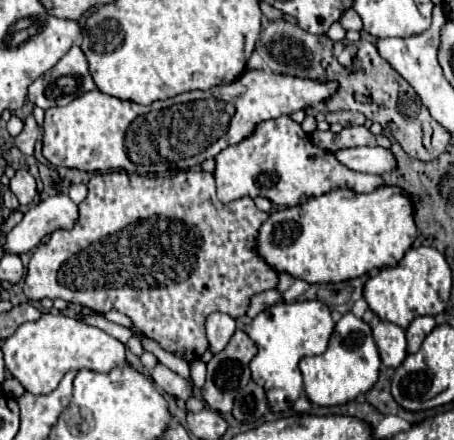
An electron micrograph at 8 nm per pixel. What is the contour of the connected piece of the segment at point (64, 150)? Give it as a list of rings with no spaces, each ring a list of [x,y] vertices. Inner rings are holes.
[[[93,89],[65,107],[51,107],[45,111],[45,137],[43,137],[43,157],[55,167],[69,167],[79,171],[109,171],[123,169],[135,171],[135,165],[125,153],[125,131],[137,115],[149,113],[153,109],[165,109],[175,105],[175,99],[155,101],[151,107],[141,107],[131,101],[121,101]]]

